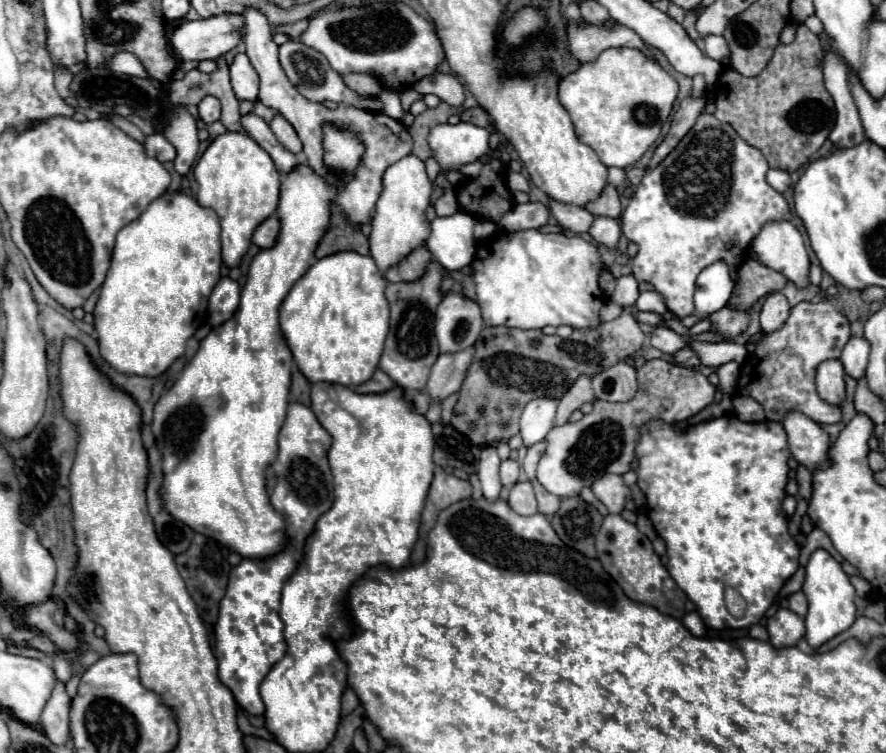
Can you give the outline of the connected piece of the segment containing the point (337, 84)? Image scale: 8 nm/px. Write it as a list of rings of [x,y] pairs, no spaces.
[[[288,39],[284,45],[280,45],[278,53],[280,53],[280,65],[282,65],[286,77],[298,89],[298,93],[304,95],[308,101],[312,101],[312,103],[324,103],[324,101],[348,103],[348,105],[354,105],[354,107],[360,107],[360,109],[366,109],[366,111],[380,111],[382,109],[382,101],[380,99],[376,99],[376,97],[364,97],[364,95],[358,95],[356,91],[348,89],[344,85],[342,77],[330,67],[330,63],[326,61],[326,57],[320,55],[318,51],[306,47],[306,45],[298,43],[298,41]]]

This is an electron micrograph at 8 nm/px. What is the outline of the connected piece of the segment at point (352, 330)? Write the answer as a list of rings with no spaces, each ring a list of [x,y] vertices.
[[[340,251],[318,259],[290,289],[280,307],[280,331],[286,339],[298,369],[310,383],[340,383],[362,385],[380,365],[384,339],[388,333],[390,311],[384,297],[386,279],[378,271],[370,255],[358,255],[354,251]]]

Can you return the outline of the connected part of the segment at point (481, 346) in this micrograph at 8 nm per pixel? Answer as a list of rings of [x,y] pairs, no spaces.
[[[628,311],[598,327],[574,329],[566,339],[544,335],[538,329],[484,327],[474,345],[474,361],[460,387],[452,427],[478,447],[508,441],[518,433],[518,419],[528,401],[546,395],[552,399],[562,397],[580,375],[594,377],[612,365],[626,361],[642,347],[642,343],[644,333]]]

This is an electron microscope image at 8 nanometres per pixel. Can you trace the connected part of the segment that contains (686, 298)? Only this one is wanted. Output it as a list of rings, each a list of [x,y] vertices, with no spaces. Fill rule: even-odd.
[[[710,113],[698,117],[696,125],[660,165],[646,169],[644,179],[620,217],[622,233],[628,241],[638,245],[638,255],[630,261],[632,275],[638,283],[650,283],[654,291],[662,295],[668,311],[678,319],[694,315],[696,311],[694,291],[696,277],[702,269],[716,261],[724,261],[732,281],[738,283],[738,269],[744,261],[744,251],[740,247],[750,247],[766,223],[790,219],[788,201],[766,183],[768,169],[770,165],[760,149],[746,143],[728,123],[718,121]]]

